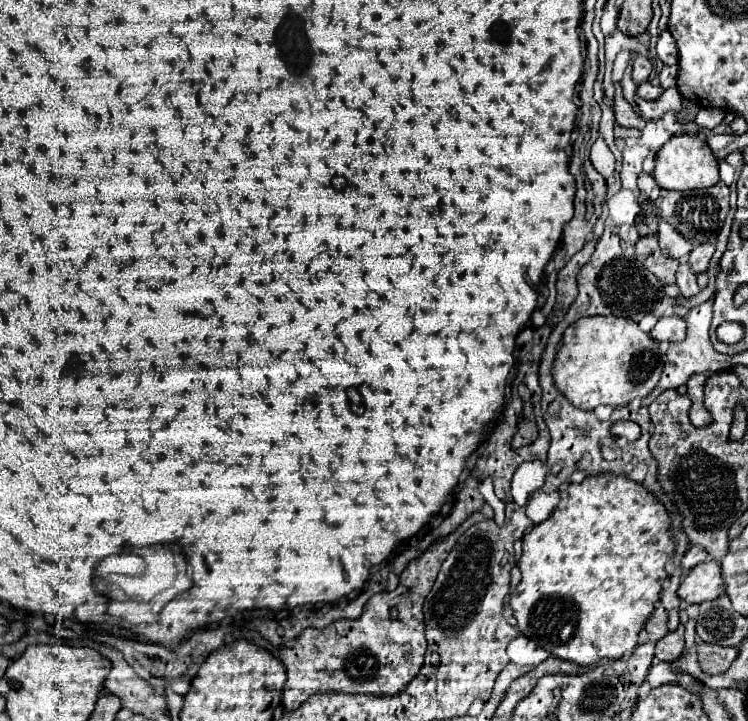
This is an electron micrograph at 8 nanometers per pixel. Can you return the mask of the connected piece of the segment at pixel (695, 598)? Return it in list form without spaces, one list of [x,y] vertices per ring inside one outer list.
[[[707,560],[693,566],[685,574],[677,590],[679,598],[685,600],[687,604],[701,604],[705,600],[715,600],[723,592],[725,592],[725,582],[721,578],[721,568],[715,560]]]

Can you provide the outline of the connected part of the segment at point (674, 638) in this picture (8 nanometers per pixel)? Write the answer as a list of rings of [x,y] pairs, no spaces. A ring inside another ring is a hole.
[[[683,624],[677,626],[677,630],[673,632],[667,632],[665,638],[661,638],[657,642],[657,648],[655,648],[655,656],[659,660],[677,660],[683,652]]]

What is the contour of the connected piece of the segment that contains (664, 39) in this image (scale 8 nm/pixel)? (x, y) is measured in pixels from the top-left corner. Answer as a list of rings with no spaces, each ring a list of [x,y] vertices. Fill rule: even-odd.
[[[667,30],[661,32],[655,48],[657,48],[657,56],[659,56],[659,60],[661,60],[663,64],[667,64],[667,66],[677,64],[677,46],[675,46],[673,36],[671,36]]]

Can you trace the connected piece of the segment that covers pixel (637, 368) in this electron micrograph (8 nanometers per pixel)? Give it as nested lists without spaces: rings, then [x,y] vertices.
[[[587,316],[579,318],[571,326],[567,326],[563,334],[561,348],[553,366],[553,382],[563,392],[563,396],[581,410],[593,410],[601,404],[605,406],[627,406],[635,398],[645,398],[657,386],[663,370],[663,360],[659,354],[659,344],[645,332],[637,328],[637,324],[629,318],[617,316]]]

